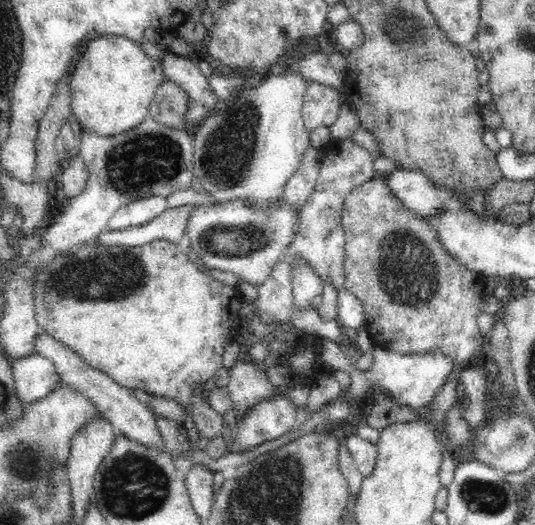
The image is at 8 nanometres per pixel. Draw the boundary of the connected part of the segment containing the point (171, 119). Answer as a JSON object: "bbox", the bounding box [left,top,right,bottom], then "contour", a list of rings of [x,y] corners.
{"bbox":[148,78,189,132],"contour":[[[166,78],[156,90],[148,117],[167,127],[188,132],[183,124],[188,100],[189,95],[176,82]]]}

